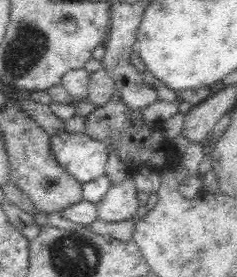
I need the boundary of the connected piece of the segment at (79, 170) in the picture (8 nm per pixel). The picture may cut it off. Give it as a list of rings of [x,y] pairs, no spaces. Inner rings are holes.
[[[65,130],[49,137],[49,141],[60,166],[78,182],[90,182],[104,175],[109,157],[106,143],[85,132],[70,134]]]

